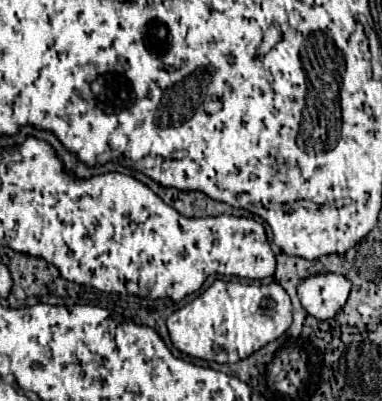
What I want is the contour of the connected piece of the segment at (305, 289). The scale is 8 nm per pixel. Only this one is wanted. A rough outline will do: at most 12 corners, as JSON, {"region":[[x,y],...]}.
{"region":[[327,272],[301,280],[303,308],[329,320],[345,306],[351,280]]}

